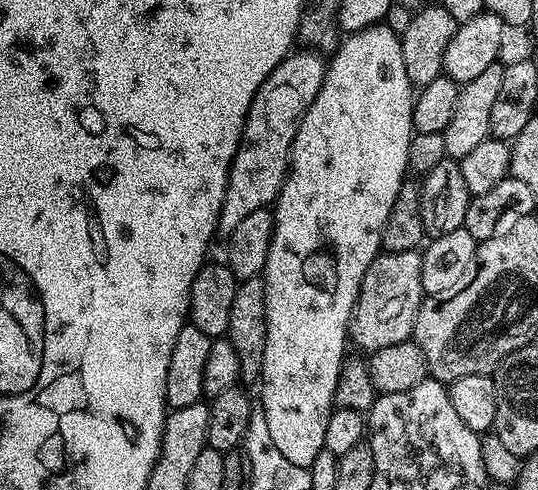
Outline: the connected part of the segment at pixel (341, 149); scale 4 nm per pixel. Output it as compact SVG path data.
M378 25L376 27L368 27L362 31L355 31L344 36L345 40L337 47L337 52L333 55L333 60L328 60L325 68L325 80L319 89L319 93L315 97L315 101L305 110L301 123L297 126L297 136L293 142L293 148L289 154L289 170L286 174L284 183L281 184L281 192L277 195L275 202L272 204L273 212L273 236L271 237L271 245L267 253L267 261L263 278L265 281L265 320L267 321L267 337L265 338L265 348L263 349L263 357L261 358L261 374L259 376L259 388L261 387L261 403L259 399L260 410L265 412L267 417L267 430L271 432L271 437L275 441L275 445L279 448L279 453L283 453L283 457L287 457L287 461L291 461L291 465L299 465L300 467L309 468L315 461L315 457L319 457L319 453L325 450L325 438L327 437L327 421L331 417L331 413L335 410L333 398L337 392L337 381L341 376L341 363L347 357L345 351L345 343L349 339L349 322L353 320L353 310L357 304L359 297L359 289L361 288L361 278L367 273L367 265L371 265L371 261L382 250L381 234L385 228L387 217L391 213L391 205L395 205L395 197L399 193L401 184L406 182L407 172L409 171L409 162L407 161L407 149L411 145L414 137L413 130L413 101L415 98L415 88L412 81L407 77L407 68L403 66L403 49L401 48L401 36L398 32L392 31L387 25Z

